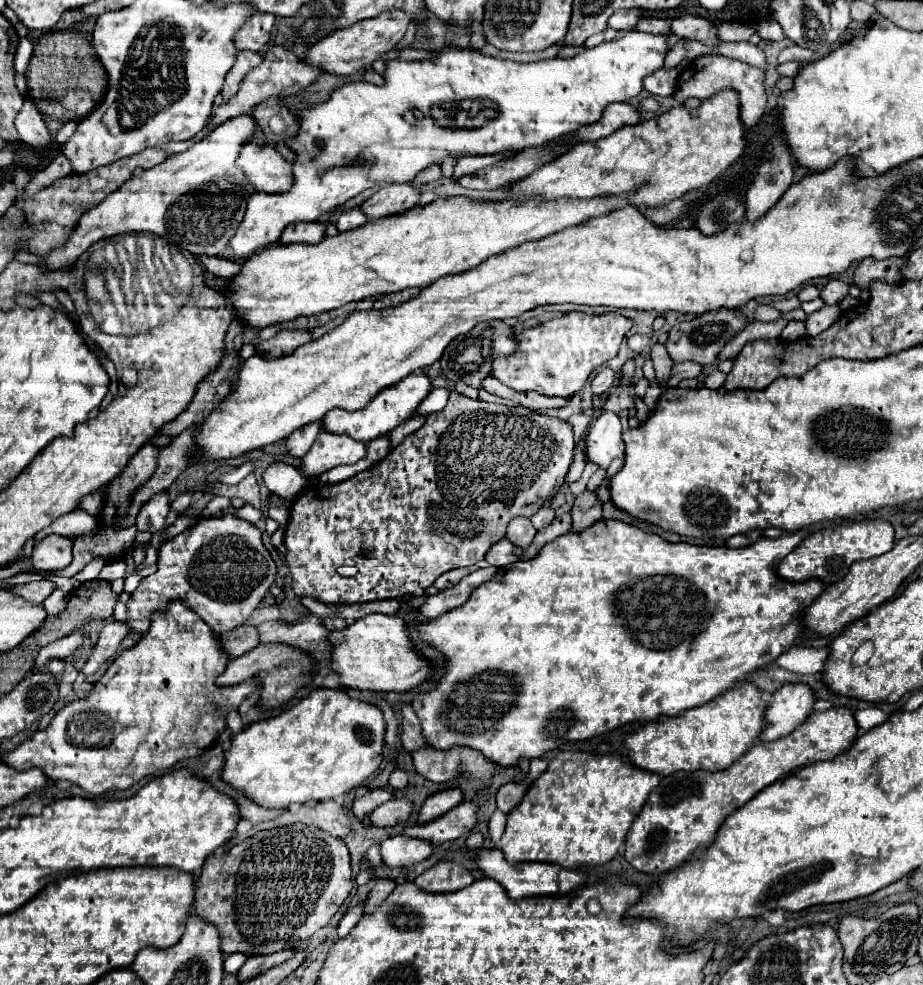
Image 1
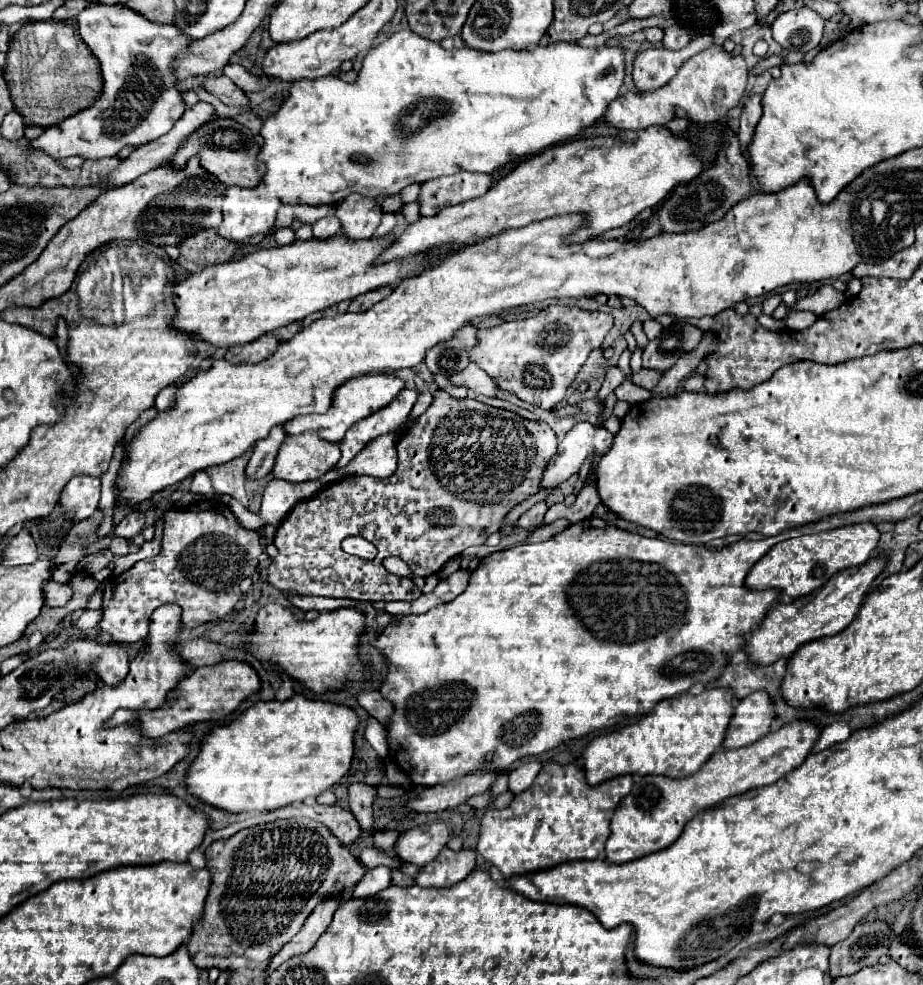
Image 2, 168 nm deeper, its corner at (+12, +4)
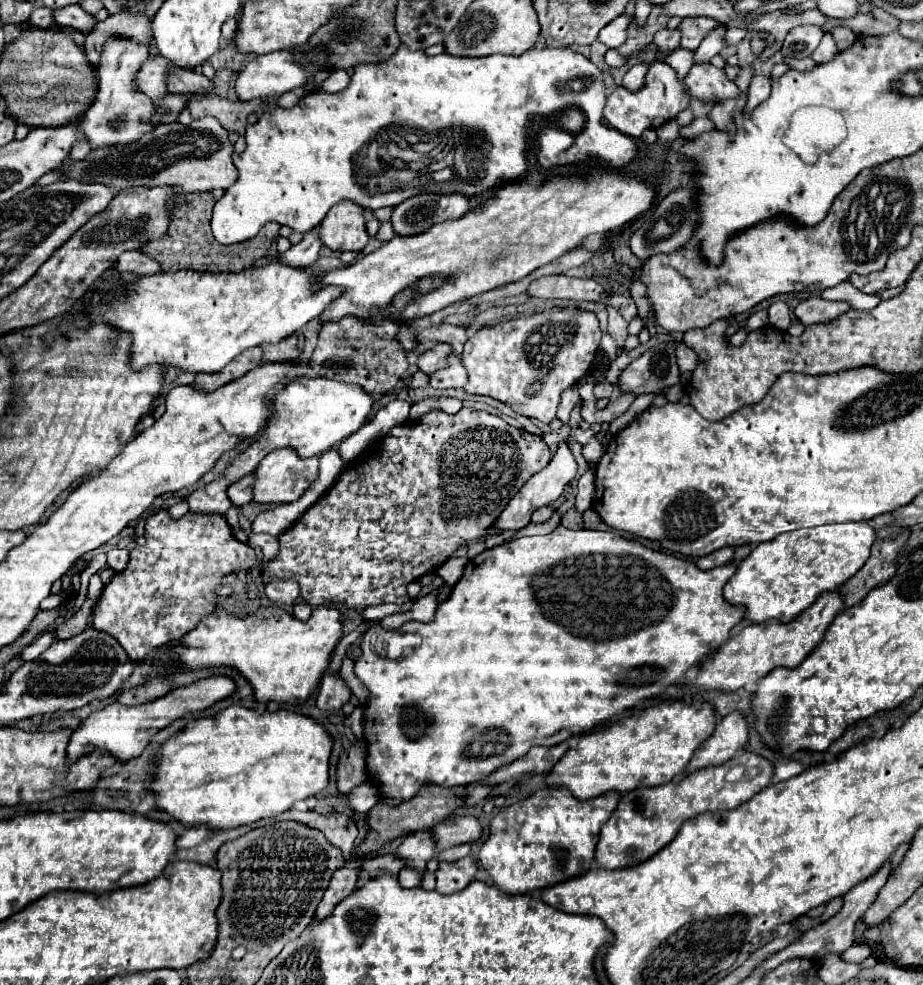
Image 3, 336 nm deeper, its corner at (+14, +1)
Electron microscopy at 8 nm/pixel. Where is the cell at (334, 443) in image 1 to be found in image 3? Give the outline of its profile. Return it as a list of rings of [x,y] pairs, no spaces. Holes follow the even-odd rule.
[[[284,447],[268,453],[256,467],[256,485],[254,485],[254,501],[258,503],[288,503],[296,501],[318,477],[318,461],[320,457],[298,457],[294,449]]]

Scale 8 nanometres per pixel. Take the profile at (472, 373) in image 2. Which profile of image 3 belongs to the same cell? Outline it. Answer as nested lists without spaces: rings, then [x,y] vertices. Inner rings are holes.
[[[450,357],[446,369],[434,371],[430,375],[430,385],[434,389],[464,389],[466,387],[466,369],[458,357]]]

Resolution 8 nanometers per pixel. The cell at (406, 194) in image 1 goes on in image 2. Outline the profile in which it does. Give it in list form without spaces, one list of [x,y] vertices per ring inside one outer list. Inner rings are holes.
[[[356,196],[356,202],[346,204],[346,200],[342,200],[336,206],[336,218],[342,224],[342,234],[346,238],[356,240],[366,240],[372,236],[372,232],[378,228],[380,220],[382,220],[382,210],[366,210],[364,204],[360,202],[360,198]]]

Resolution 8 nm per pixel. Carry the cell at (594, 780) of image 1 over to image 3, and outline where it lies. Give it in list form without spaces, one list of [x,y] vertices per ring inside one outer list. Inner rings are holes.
[[[566,787],[538,789],[534,795],[502,807],[492,817],[488,837],[480,845],[480,865],[490,873],[494,885],[508,895],[540,891],[582,875],[592,867],[600,827],[608,821],[618,801],[620,791],[580,801]]]

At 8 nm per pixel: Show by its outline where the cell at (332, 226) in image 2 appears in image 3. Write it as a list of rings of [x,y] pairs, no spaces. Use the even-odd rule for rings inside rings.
[[[312,229],[310,233],[304,233],[304,239],[298,245],[292,245],[286,253],[278,255],[278,261],[286,261],[286,265],[292,267],[308,267],[318,259],[322,247],[322,239],[318,237],[318,233]]]

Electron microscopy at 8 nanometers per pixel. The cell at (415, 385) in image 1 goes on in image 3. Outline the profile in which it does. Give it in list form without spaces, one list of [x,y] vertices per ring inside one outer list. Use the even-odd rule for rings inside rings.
[[[326,377],[294,379],[282,391],[278,391],[272,399],[274,399],[272,401],[274,413],[264,433],[246,449],[246,453],[242,453],[230,463],[224,479],[208,483],[200,491],[194,491],[188,495],[190,511],[224,515],[232,507],[226,495],[226,487],[238,481],[240,477],[248,475],[250,471],[254,471],[256,465],[262,461],[262,457],[266,457],[270,451],[280,449],[280,447],[294,447],[300,457],[322,455],[324,451],[332,449],[348,435],[358,431],[370,417],[370,411],[374,409],[374,397],[368,391],[364,391],[360,385],[350,385],[350,383],[342,383],[342,381],[334,381]]]

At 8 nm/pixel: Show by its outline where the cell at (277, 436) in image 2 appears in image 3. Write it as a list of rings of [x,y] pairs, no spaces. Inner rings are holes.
[[[254,471],[232,483],[228,487],[228,497],[232,499],[234,505],[246,505],[252,499],[252,489],[254,489]]]

